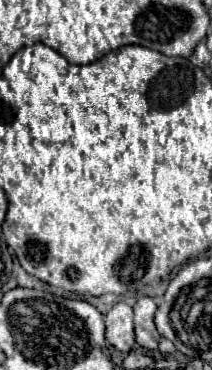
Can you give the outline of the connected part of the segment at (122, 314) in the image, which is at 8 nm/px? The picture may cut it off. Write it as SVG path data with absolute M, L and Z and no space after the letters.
M116 302L112 310L104 316L104 320L106 320L106 342L122 354L130 352L136 346L132 328L132 308L124 302Z

